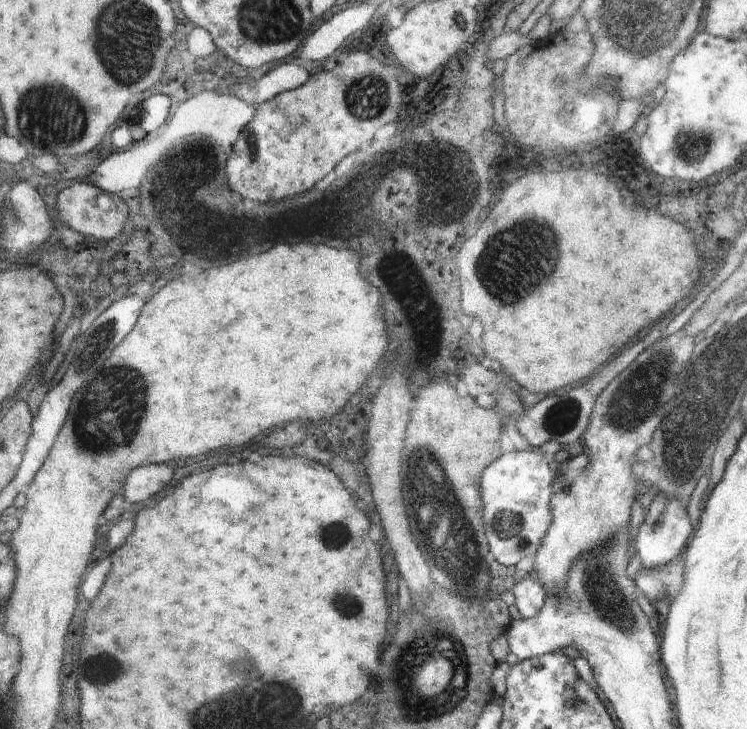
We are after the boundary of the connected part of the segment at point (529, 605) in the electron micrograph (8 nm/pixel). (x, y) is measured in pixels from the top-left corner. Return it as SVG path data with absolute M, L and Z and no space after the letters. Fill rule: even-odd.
M532 571L524 580L520 580L511 588L516 597L516 608L524 620L534 618L542 610L546 601L544 586L540 584L536 572Z

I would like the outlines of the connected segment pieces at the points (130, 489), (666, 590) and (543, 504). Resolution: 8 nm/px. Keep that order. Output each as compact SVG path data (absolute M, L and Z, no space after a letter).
M152 464L152 466L140 466L130 472L124 485L123 497L126 504L144 502L154 494L160 494L160 490L172 480L174 473L166 464Z
M683 552L680 558L660 568L644 568L644 570L640 568L633 582L650 603L660 598L670 598L672 601L682 590L684 574L686 574L686 556Z
M513 451L502 454L482 472L482 506L484 506L484 528L488 538L488 550L492 552L493 559L503 565L515 565L522 558L532 556L540 548L546 532L552 524L552 508L550 500L556 491L553 479L554 472L550 469L550 457L542 456L539 452Z

